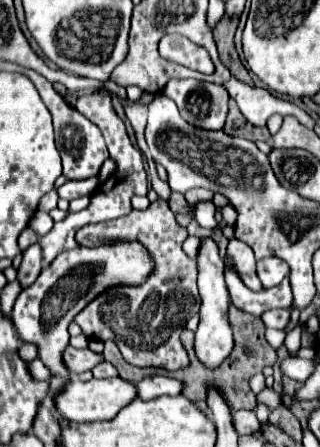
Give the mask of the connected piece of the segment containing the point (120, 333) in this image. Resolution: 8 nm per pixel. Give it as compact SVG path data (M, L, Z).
M156 199L148 209L132 209L128 215L116 221L104 221L94 225L84 225L76 233L78 245L98 247L114 239L140 241L154 257L156 269L152 279L142 287L120 287L106 291L94 299L82 313L76 315L76 323L88 339L114 341L120 347L122 357L136 367L162 367L168 371L178 371L188 367L188 353L180 341L180 333L186 327L190 315L198 313L200 297L196 289L196 261L182 251L182 241L186 239L186 229L174 219L168 201Z

